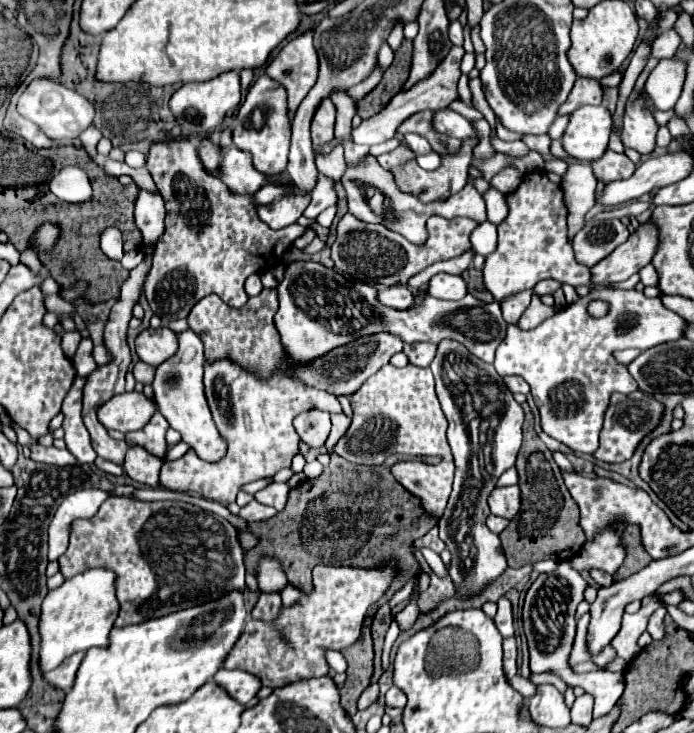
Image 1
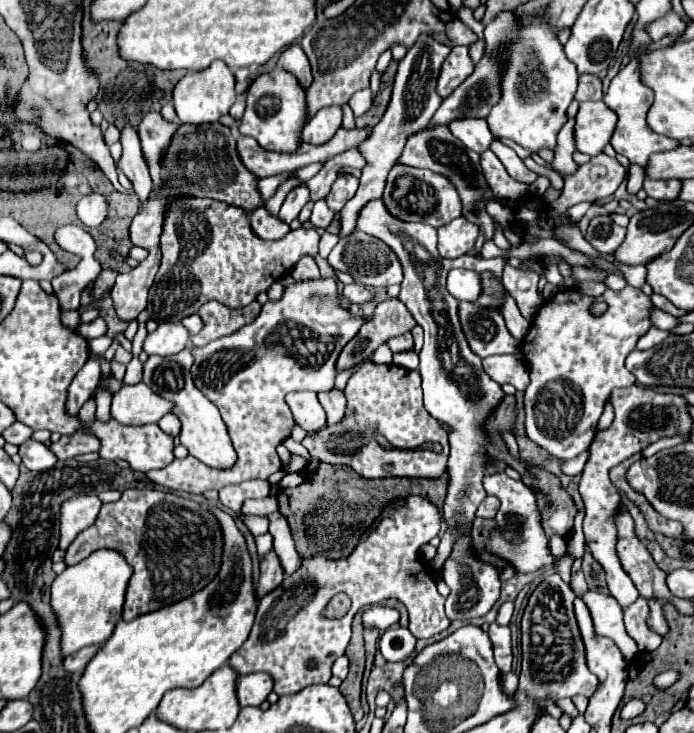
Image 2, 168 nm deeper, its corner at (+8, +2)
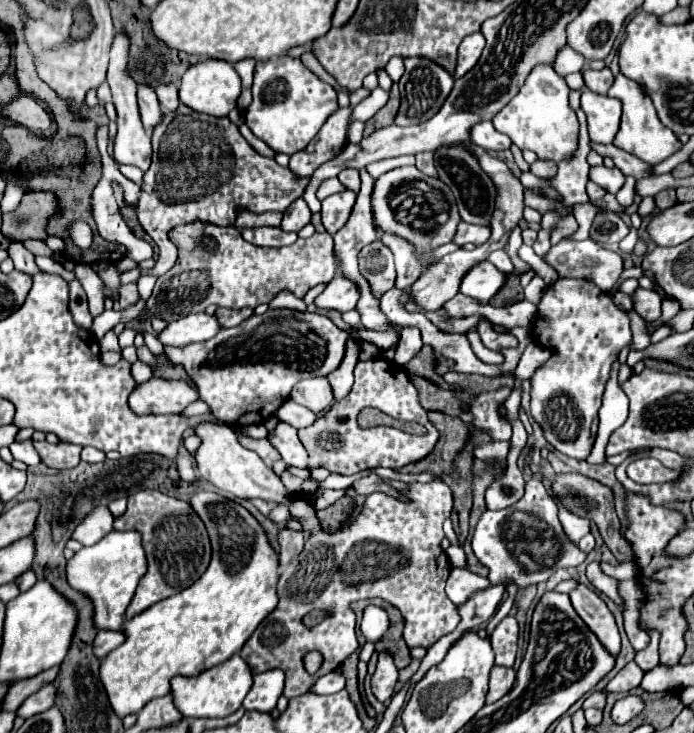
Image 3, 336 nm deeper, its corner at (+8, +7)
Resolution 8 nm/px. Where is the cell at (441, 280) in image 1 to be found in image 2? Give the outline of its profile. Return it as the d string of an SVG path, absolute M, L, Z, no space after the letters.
M454 268L448 272L446 290L456 300L476 302L480 296L480 274L472 272L472 270L464 270L464 268Z

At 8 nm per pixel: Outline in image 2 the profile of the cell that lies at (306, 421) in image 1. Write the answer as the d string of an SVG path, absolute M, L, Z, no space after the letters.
M292 392L286 396L286 404L292 410L294 422L306 430L306 434L318 432L326 426L326 416L324 410L316 398L316 394L310 392Z

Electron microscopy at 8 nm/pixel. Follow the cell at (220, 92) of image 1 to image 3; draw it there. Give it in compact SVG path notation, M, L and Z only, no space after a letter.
M206 59L206 61L192 65L184 73L182 83L180 83L180 101L194 111L208 113L214 117L226 117L236 107L240 91L242 91L240 77L234 71L232 63L226 63L222 59Z

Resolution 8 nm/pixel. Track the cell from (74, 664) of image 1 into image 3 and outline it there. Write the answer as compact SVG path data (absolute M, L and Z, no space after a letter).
M108 629L98 631L96 641L94 641L94 655L98 659L104 659L112 649L116 649L118 645L122 645L124 639L126 637L124 637L122 631L108 631Z

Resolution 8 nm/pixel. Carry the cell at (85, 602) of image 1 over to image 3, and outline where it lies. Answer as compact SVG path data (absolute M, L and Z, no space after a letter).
M110 531L92 547L82 547L66 565L68 583L86 593L94 603L94 625L98 629L118 631L124 623L126 607L130 605L138 581L146 575L146 553L138 531Z

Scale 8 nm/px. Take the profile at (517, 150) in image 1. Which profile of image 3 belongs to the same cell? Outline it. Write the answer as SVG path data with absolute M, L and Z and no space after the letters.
M591 202L579 204L579 206L573 206L573 215L579 228L572 237L567 239L574 239L576 241L588 239L593 220L600 209L602 209L602 207L598 205L595 206Z

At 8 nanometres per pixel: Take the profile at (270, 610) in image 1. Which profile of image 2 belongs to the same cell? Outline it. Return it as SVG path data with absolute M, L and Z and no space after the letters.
M272 550L270 554L266 554L266 558L260 564L260 580L256 584L256 598L260 600L262 596L266 596L274 588L278 588L282 584L282 580L284 580L284 572L282 572L280 562Z

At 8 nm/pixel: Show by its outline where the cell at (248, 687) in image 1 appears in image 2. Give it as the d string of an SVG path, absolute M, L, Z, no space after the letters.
M242 674L236 678L236 694L240 706L260 706L272 690L268 674Z

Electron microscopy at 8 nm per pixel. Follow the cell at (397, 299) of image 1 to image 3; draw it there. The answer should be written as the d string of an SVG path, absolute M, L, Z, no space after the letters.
M336 275L334 281L330 281L326 289L314 299L314 305L346 313L354 309L356 301L358 301L358 287L352 281L348 281L346 277Z

